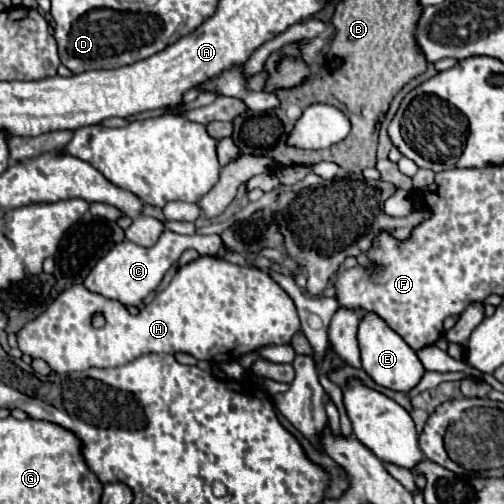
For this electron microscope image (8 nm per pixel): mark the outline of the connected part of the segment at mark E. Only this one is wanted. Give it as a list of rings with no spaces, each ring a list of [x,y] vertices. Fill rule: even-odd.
[[[372,312],[362,316],[360,320],[358,342],[360,342],[360,354],[362,354],[362,368],[378,386],[408,394],[422,380],[426,370],[418,360],[416,352],[394,330],[386,328],[386,322],[378,320],[378,316],[374,316]]]

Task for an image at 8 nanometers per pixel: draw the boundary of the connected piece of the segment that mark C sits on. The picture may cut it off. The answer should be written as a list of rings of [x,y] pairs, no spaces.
[[[164,230],[160,240],[152,246],[152,248],[142,248],[130,240],[124,240],[120,244],[116,244],[106,256],[102,256],[102,260],[98,260],[98,264],[90,270],[90,274],[84,280],[84,286],[94,292],[100,294],[104,298],[110,300],[118,300],[126,306],[138,306],[144,302],[144,298],[156,290],[156,286],[162,282],[162,276],[168,272],[168,268],[178,262],[180,254],[188,248],[194,248],[200,256],[216,256],[218,248],[222,246],[220,236],[212,234],[212,236],[180,236],[174,234],[170,230]]]

